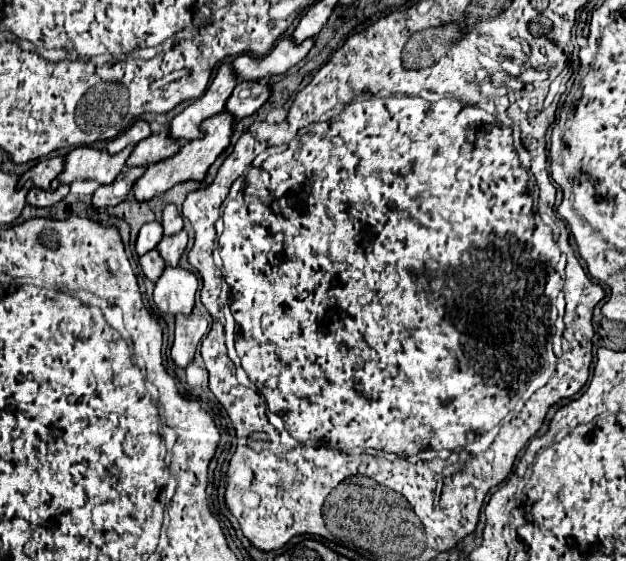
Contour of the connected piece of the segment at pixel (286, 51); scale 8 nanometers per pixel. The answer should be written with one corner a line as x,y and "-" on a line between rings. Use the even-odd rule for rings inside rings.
282,38
274,44
274,48
264,56
242,54
234,60
234,70
240,78
260,80
276,74
284,74
288,68
298,64
314,46
314,38
304,40
302,44
294,44
292,38

